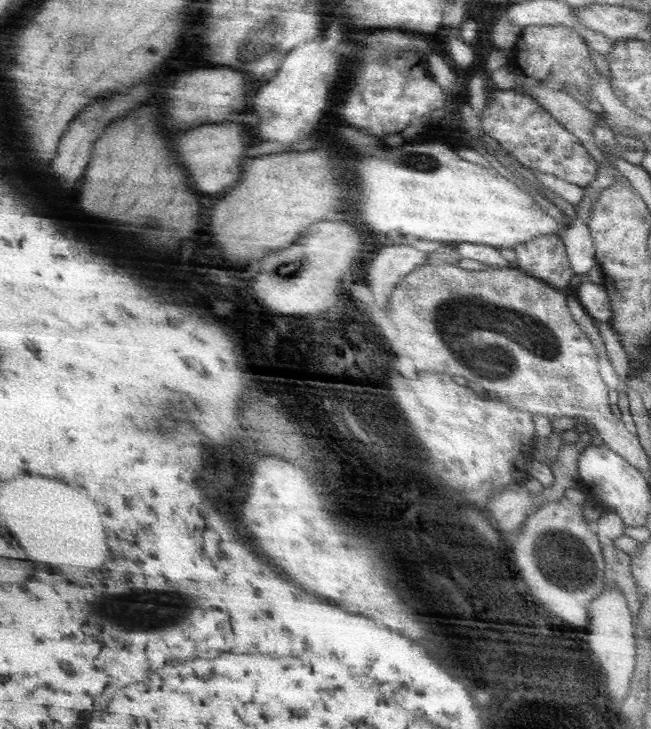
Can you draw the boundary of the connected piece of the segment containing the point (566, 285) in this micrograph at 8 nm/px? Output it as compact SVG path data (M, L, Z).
M554 233L540 237L518 245L515 250L520 268L570 293L572 278L577 272L569 257L563 235Z

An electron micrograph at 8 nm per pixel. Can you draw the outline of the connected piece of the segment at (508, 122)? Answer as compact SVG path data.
M499 89L484 110L482 127L485 132L516 157L522 164L540 168L581 187L590 186L599 174L598 160L580 158L580 137L570 132L534 96L519 89Z

